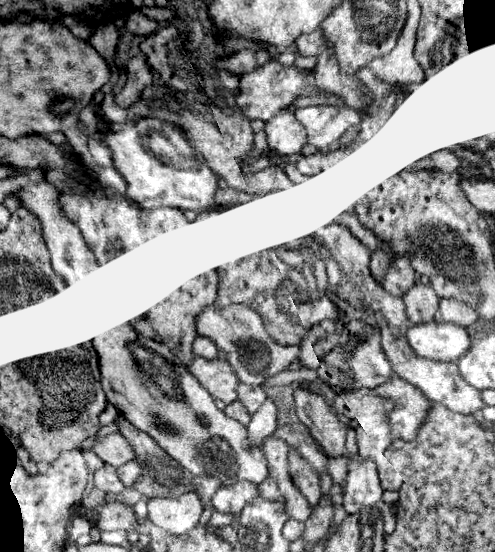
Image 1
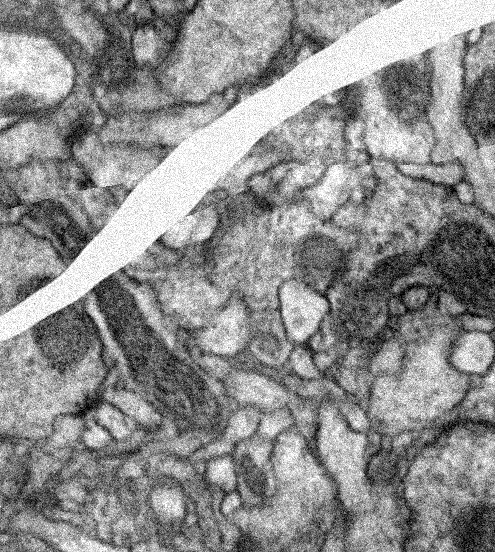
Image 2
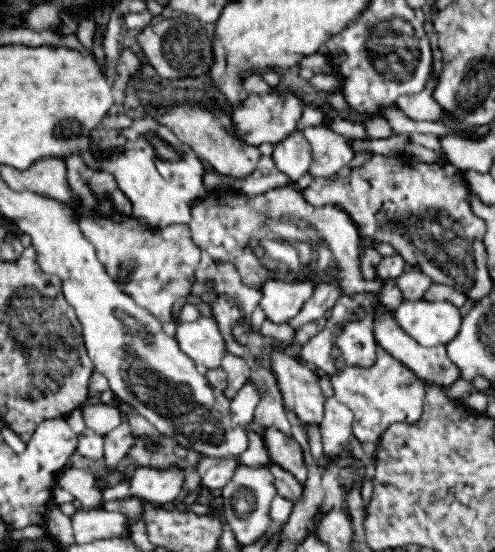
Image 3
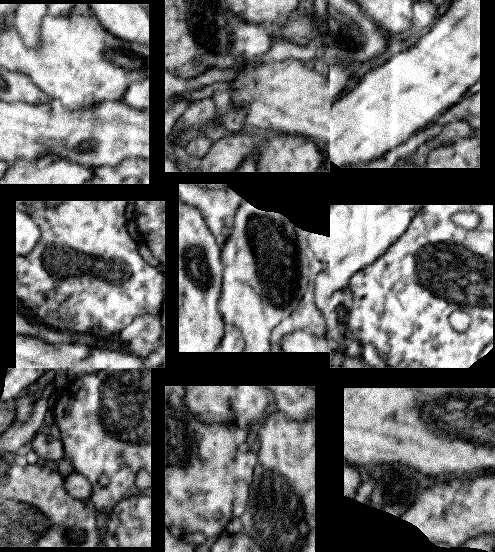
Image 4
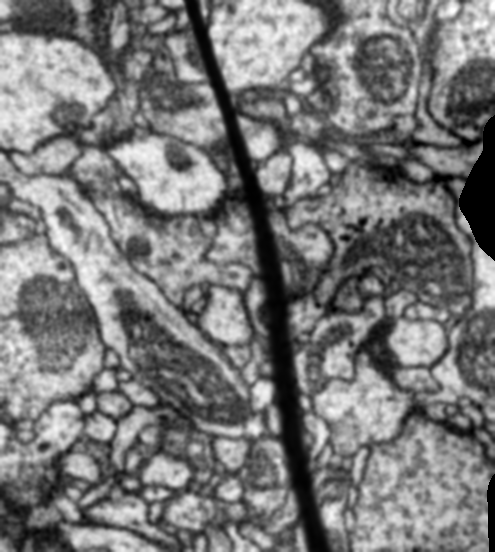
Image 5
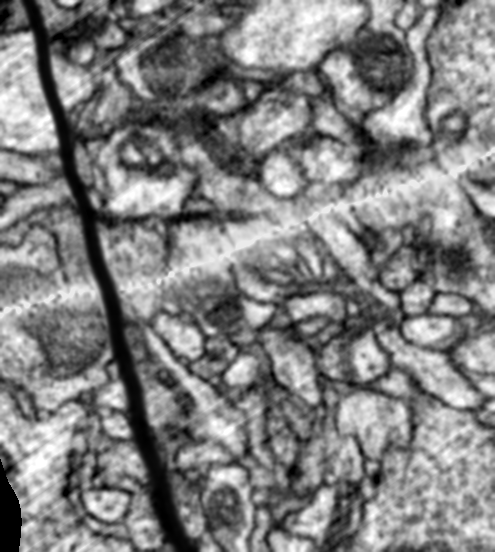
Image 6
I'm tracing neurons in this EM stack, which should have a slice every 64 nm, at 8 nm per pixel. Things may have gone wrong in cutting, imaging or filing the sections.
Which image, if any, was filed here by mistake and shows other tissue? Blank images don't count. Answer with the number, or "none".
4

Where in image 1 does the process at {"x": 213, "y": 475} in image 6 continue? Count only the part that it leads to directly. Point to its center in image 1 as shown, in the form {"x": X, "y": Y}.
{"x": 260, "y": 527}

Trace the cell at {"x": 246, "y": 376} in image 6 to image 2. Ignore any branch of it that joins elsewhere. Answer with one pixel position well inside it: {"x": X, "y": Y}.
{"x": 242, "y": 424}

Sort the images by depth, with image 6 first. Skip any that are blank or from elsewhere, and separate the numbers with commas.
6, 1, 3, 5, 2

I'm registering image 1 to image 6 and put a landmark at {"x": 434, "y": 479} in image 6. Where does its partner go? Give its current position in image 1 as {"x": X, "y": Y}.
{"x": 430, "y": 477}

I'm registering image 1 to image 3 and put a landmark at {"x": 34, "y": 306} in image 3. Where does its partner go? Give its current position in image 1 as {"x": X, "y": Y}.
{"x": 23, "y": 286}

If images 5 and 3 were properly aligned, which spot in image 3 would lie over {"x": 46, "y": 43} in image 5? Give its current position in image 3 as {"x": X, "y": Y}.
{"x": 45, "y": 56}

